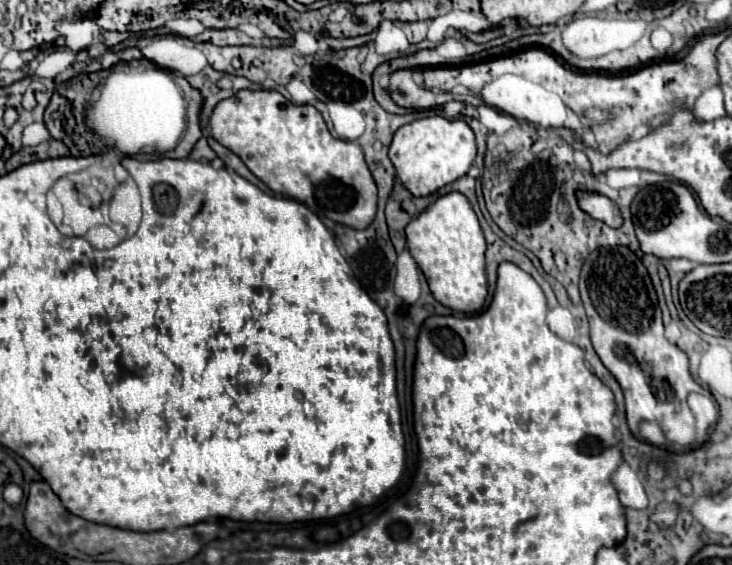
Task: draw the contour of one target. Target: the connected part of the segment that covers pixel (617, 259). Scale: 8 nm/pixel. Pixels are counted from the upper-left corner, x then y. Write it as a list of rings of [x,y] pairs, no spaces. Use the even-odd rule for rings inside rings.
[[[625,246],[593,250],[581,270],[581,300],[591,326],[591,342],[625,396],[629,430],[639,436],[639,420],[657,422],[667,440],[689,446],[695,440],[695,416],[687,406],[689,392],[703,392],[689,372],[689,358],[663,334],[661,308],[643,262]]]

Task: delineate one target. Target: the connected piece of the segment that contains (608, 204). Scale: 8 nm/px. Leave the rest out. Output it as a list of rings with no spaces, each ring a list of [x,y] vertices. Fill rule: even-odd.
[[[579,190],[577,204],[585,214],[607,224],[609,228],[621,228],[621,224],[623,224],[623,216],[621,216],[621,210],[617,208],[617,204],[599,192]]]

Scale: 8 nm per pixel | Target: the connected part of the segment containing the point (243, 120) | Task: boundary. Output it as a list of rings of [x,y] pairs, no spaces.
[[[241,90],[229,100],[221,100],[221,104],[213,108],[209,126],[213,138],[235,152],[269,190],[295,198],[311,208],[315,214],[321,214],[355,230],[363,230],[373,222],[377,210],[377,186],[365,164],[363,150],[355,142],[335,140],[329,134],[325,120],[317,108],[297,106],[285,100],[275,90]]]

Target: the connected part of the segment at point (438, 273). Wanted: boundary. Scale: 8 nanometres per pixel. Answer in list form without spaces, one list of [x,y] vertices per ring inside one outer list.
[[[449,192],[445,196],[439,196],[429,208],[425,208],[417,218],[407,224],[405,236],[407,250],[427,278],[429,290],[437,302],[451,310],[467,314],[481,310],[487,298],[483,258],[487,244],[479,228],[477,216],[469,200],[461,192]]]

